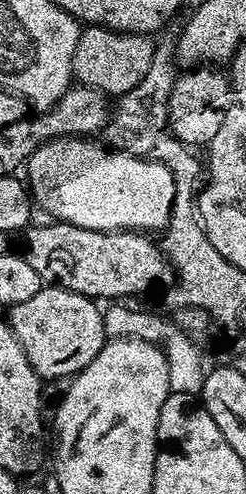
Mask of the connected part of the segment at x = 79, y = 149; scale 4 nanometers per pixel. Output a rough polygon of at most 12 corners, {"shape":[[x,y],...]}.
{"shape":[[88,136],[27,159],[27,188],[87,231],[164,230],[173,172]]}

